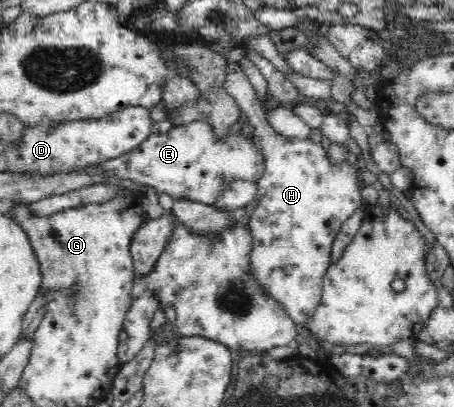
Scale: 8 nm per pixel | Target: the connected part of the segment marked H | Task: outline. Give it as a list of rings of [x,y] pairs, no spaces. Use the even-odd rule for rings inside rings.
[[[209,24],[197,27],[195,32],[196,36],[215,44],[216,48],[228,54],[226,62],[229,64],[226,66],[227,76],[223,87],[236,100],[246,124],[251,124],[255,128],[250,135],[250,140],[259,147],[261,156],[265,157],[265,172],[256,182],[255,200],[258,200],[258,205],[248,222],[248,228],[253,236],[253,251],[250,255],[251,275],[254,277],[254,282],[260,284],[260,290],[269,294],[270,298],[275,298],[281,308],[289,313],[293,322],[299,325],[307,324],[313,318],[322,298],[324,276],[331,266],[333,242],[342,227],[349,221],[351,214],[363,205],[360,193],[363,187],[359,173],[361,166],[350,164],[346,160],[341,164],[333,164],[328,159],[326,149],[321,147],[321,143],[303,138],[287,139],[270,125],[267,114],[255,95],[253,85],[238,64],[236,50],[233,48],[233,36],[224,26]]]

